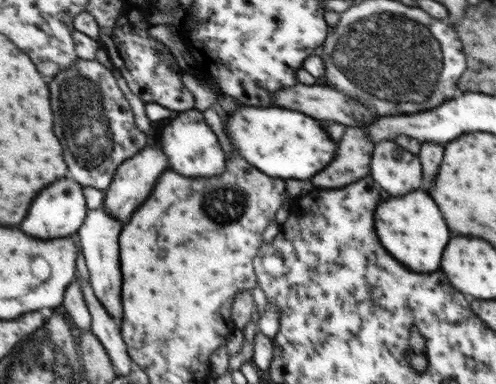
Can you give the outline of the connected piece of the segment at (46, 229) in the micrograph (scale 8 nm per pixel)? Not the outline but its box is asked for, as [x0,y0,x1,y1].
[24,179,89,240]

